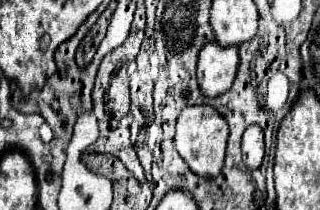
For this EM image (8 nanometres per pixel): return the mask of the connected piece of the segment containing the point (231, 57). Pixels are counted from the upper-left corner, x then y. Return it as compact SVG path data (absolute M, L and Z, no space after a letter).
M209 42L199 52L197 62L197 84L203 96L217 98L225 94L235 80L239 66L237 50L217 50L215 42Z

